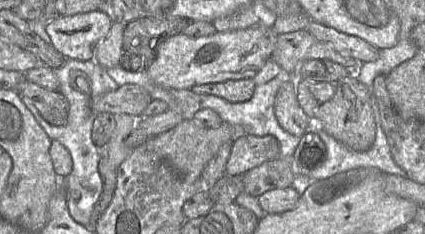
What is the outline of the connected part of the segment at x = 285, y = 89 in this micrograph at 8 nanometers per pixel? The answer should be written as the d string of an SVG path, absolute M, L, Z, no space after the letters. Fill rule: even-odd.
M287 77L280 86L275 98L274 112L280 126L298 137L302 137L313 123L298 102L294 78Z

